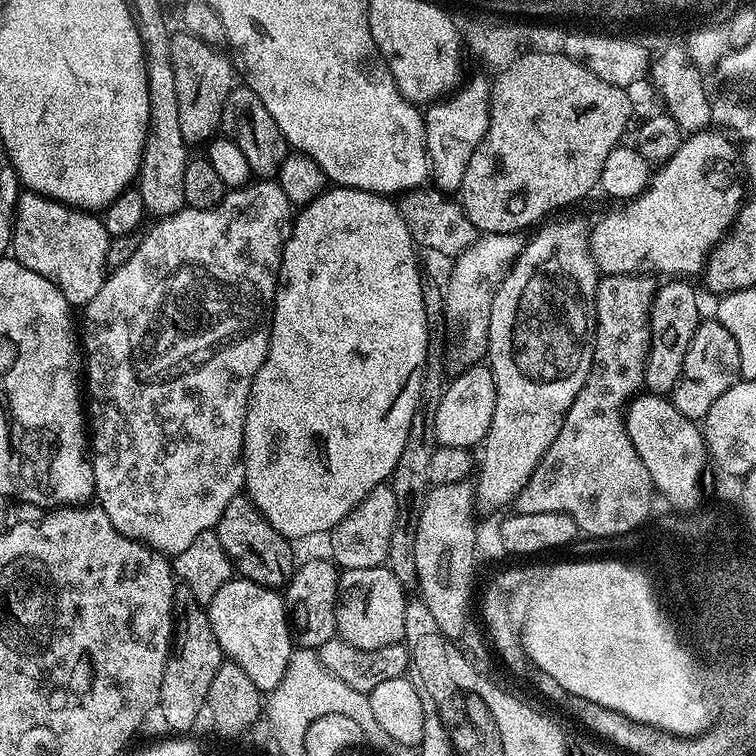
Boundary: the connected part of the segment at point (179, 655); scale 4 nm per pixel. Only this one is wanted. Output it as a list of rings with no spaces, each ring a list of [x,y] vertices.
[[[177,587],[172,615],[172,649],[168,651],[168,661],[162,674],[158,712],[164,715],[164,720],[173,728],[173,733],[188,734],[192,732],[191,728],[195,726],[200,712],[202,716],[205,711],[210,682],[214,682],[214,674],[218,674],[226,657],[218,646],[218,638],[214,638],[207,607],[198,603],[188,588]]]

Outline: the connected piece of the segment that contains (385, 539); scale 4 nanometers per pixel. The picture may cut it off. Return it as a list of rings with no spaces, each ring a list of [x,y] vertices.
[[[391,483],[372,488],[342,522],[330,533],[332,539],[331,559],[344,570],[366,570],[381,567],[387,561],[390,550],[390,534],[394,531],[394,518],[398,518],[398,502],[394,498]]]

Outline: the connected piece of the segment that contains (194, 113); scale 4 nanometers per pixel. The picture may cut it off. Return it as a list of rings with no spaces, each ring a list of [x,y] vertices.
[[[180,30],[172,36],[170,62],[174,70],[174,88],[178,94],[179,127],[189,146],[207,145],[222,128],[222,110],[234,87],[232,64],[213,45]]]

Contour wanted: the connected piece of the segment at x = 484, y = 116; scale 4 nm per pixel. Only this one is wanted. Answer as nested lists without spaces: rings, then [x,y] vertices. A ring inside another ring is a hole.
[[[472,80],[447,98],[427,105],[424,118],[424,151],[426,164],[430,169],[430,180],[439,191],[445,194],[459,193],[470,154],[482,142],[490,126],[488,113],[489,81]]]

